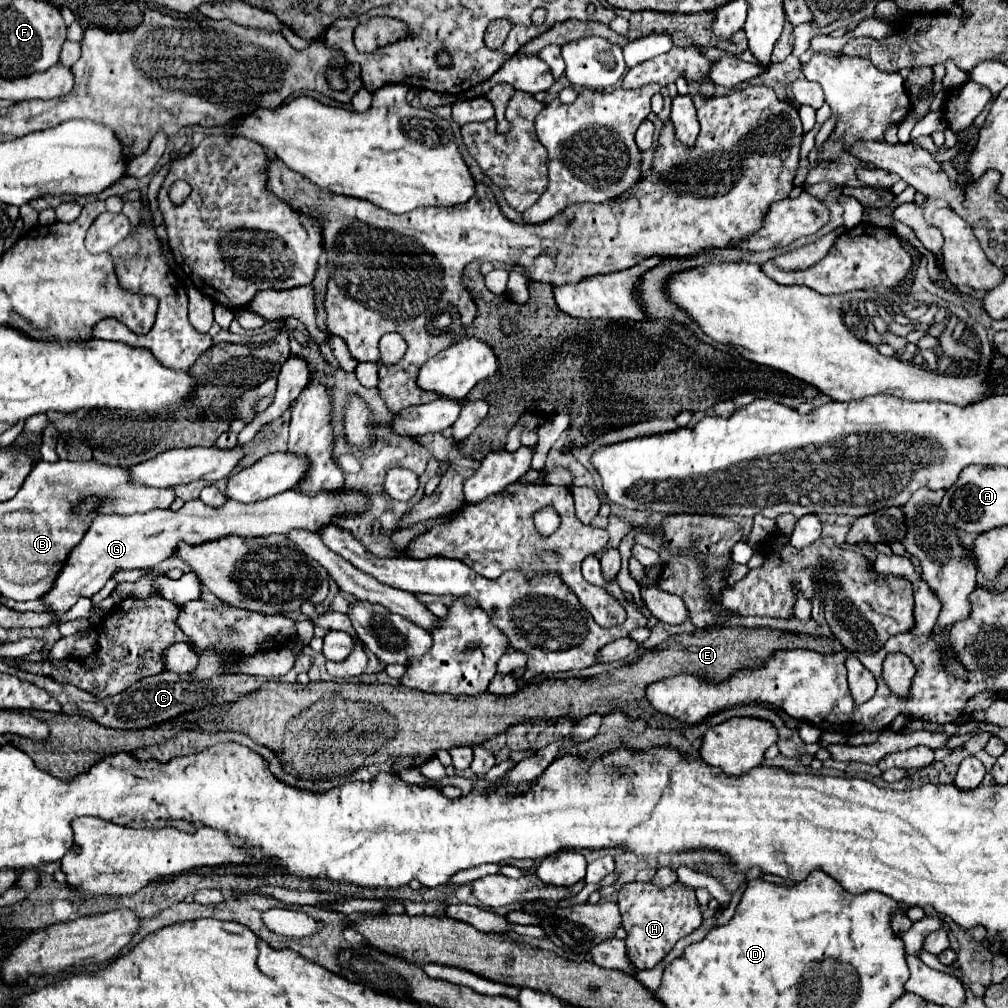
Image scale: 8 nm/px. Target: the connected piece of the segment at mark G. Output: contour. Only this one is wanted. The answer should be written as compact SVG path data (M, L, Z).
M344 488L340 492L320 492L316 496L308 496L300 490L288 490L252 504L228 498L218 508L212 508L202 500L190 500L178 512L150 510L146 514L132 516L98 516L94 520L94 526L90 526L90 532L86 532L82 544L78 544L78 548L70 552L66 568L54 582L54 592L48 592L46 596L42 596L42 600L50 604L54 614L62 614L70 610L78 602L78 598L90 598L92 594L96 594L114 572L132 568L154 568L166 558L170 558L182 542L198 546L230 534L254 538L270 534L288 534L290 530L318 532L320 528L334 524L340 518L346 518L350 514L364 514L366 510L368 494L364 494L362 490Z

